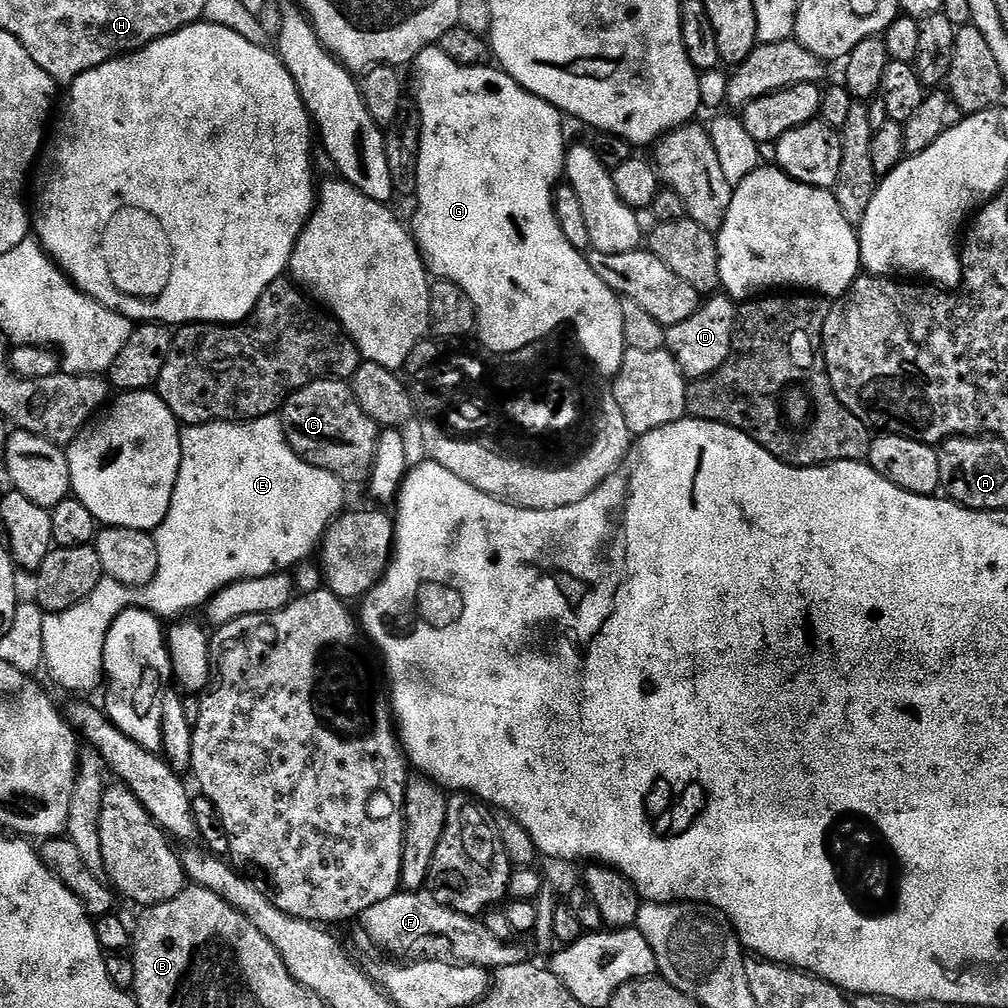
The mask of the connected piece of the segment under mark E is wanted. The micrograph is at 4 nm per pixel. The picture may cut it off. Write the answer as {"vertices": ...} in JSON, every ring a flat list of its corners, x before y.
{"vertices":[[279,415,263,416,261,420,250,420,247,422,213,422,188,426,183,429,180,445,182,446,182,462,178,470,176,488,173,491,169,512,166,514,165,520,154,531,160,561,158,562,157,573,154,574,153,580,144,587,132,587,116,581,114,577,105,575,104,579,98,582,98,586,94,586,94,590,85,600,70,606,70,610,50,612,45,615,44,625,42,626,43,663,46,665,46,670,48,668,49,674,52,675,53,682,61,684,68,692,92,692,99,684,101,687,105,683,104,643,106,642,110,626,114,622,114,618,118,618,118,614,122,614,128,608,144,608,161,618,180,616,183,612,188,612,191,608,198,607,199,604,200,607,207,605,208,601,228,584,233,584,239,580,249,580,250,578,262,578,275,572,288,572,292,570,295,564,302,563,315,548,317,551,321,547,324,533,327,532,333,520,345,511,344,491,346,491,346,485,344,481,340,479,335,471,309,462,289,446,288,436,284,432,284,425]]}

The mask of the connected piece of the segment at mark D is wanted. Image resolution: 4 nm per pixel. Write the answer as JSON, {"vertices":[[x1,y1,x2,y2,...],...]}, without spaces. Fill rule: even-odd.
{"vertices":[[712,294,701,303,697,312,686,318,686,322,678,322,667,329,666,348,689,381,702,380,711,376,713,372,719,372,725,364,729,363,737,335,737,305,727,294]]}

